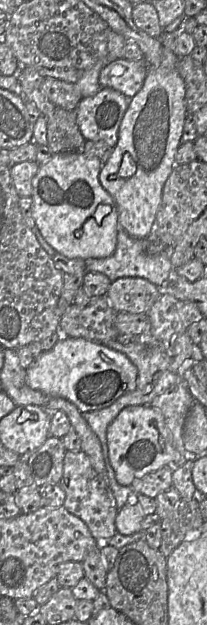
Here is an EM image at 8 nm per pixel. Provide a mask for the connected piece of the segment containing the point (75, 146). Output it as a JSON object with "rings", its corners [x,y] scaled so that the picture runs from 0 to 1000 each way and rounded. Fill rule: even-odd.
{"rings":[[[198,142],[121,144],[106,152],[121,162],[159,163],[198,179],[198,184],[222,187],[232,226],[227,234],[237,234],[261,246],[396,242],[415,224],[391,214],[372,198],[362,176],[319,176],[246,165],[203,149]]]}

